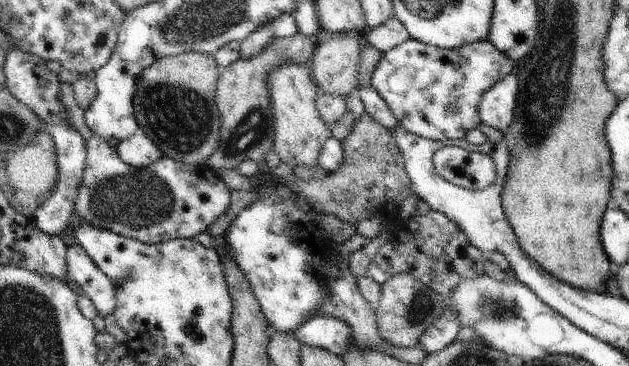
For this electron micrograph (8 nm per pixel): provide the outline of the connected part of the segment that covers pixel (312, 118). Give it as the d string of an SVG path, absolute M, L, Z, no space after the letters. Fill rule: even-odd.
M292 62L288 66L274 68L266 78L272 106L274 106L275 142L273 149L279 160L294 169L298 166L319 167L318 158L328 138L332 138L331 128L322 120L316 110L316 99L320 89L313 80L309 64Z

